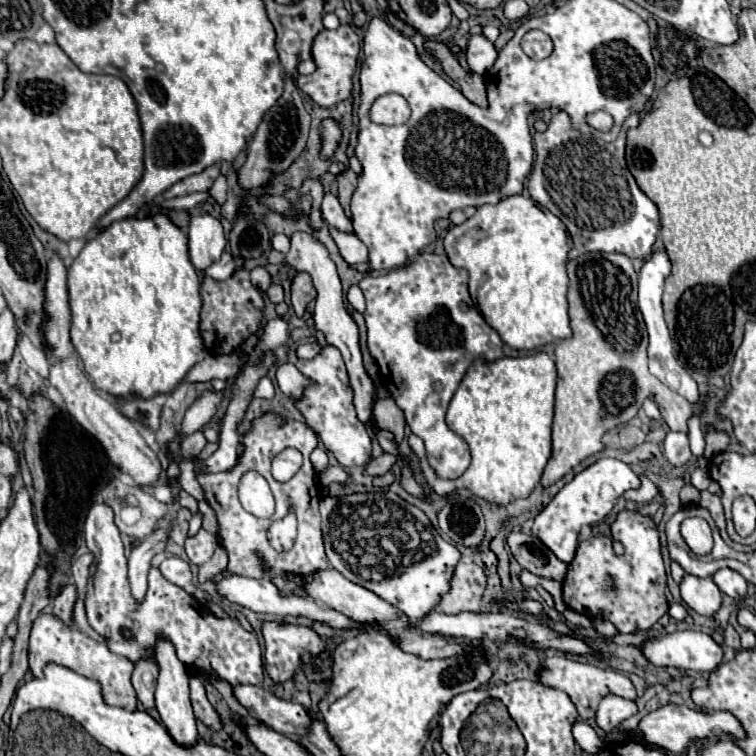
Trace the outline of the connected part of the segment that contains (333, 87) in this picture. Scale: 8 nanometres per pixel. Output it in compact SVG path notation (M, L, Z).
M341 25L335 31L323 29L315 41L313 41L313 61L317 63L317 71L303 77L297 77L297 87L307 93L317 105L321 107L333 107L341 101L345 101L347 97L351 97L351 77L355 73L357 67L357 57L359 57L359 37L355 35L351 25Z

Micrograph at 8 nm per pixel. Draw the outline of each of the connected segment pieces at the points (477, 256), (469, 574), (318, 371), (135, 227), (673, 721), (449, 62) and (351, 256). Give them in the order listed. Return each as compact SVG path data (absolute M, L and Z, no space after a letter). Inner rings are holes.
M511 195L497 205L481 205L473 217L455 225L445 235L445 251L455 267L469 271L469 293L485 321L513 349L535 349L553 341L571 337L567 317L567 253L573 243L567 227L549 209L537 205L531 197Z
M459 563L449 581L449 593L441 595L437 609L443 613L459 613L459 611L479 611L479 601L485 589L485 573L475 563Z
M323 347L321 353L309 361L299 359L297 369L315 381L311 389L305 393L301 401L293 401L297 409L303 413L307 427L311 427L319 439L323 441L325 449L335 455L339 465L343 467L363 467L371 459L371 439L365 425L357 419L353 407L353 391L349 387L345 363L341 353L335 347Z
M163 213L145 219L129 217L97 231L69 267L71 343L97 389L113 397L127 397L131 393L153 397L157 393L169 393L187 371L207 355L199 335L199 275L189 261L187 241L187 233Z
M665 705L665 707L645 715L639 723L639 731L643 733L647 743L663 747L675 755L697 741L707 741L707 739L719 741L721 737L745 739L743 725L729 711L695 711L685 705Z
M427 39L424 47L429 53L433 53L441 65L443 65L443 71L455 81L455 85L459 85L461 93L475 105L479 107L487 107L487 95L485 95L485 79L477 73L471 73L467 69L463 69L459 65L459 61L453 57L453 53L449 51L447 45L439 43L439 41L431 41Z
M329 225L329 235L333 237L333 241L337 243L339 247L339 253L343 259L349 261L357 261L357 237L355 235L343 235L343 231L339 231L337 227Z

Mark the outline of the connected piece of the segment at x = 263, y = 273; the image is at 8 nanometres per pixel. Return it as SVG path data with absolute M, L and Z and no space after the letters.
M255 267L255 269L251 271L251 283L253 283L257 289L267 291L269 285L271 285L271 275L269 275L269 271L267 271L265 267Z

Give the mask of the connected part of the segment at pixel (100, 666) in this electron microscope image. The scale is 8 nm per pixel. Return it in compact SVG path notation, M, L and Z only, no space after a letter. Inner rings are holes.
M43 613L37 617L37 621L33 623L33 629L31 629L29 669L35 673L35 677L41 677L41 669L45 669L45 665L49 665L49 663L65 665L67 669L73 669L75 673L79 673L83 677L97 681L101 685L101 695L105 697L107 705L125 707L127 711L137 709L137 695L131 685L133 663L127 657L115 655L103 641L95 641L77 629L69 629L63 625L61 619Z

